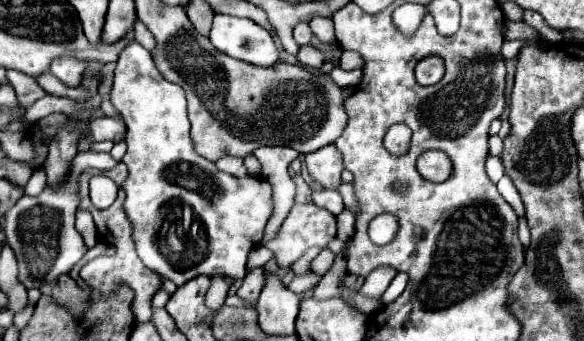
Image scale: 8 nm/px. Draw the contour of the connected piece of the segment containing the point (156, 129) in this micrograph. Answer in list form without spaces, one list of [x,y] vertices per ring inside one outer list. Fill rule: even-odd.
[[[137,41],[129,43],[119,55],[111,101],[127,125],[127,153],[123,161],[129,167],[129,177],[123,183],[127,193],[123,209],[133,225],[133,241],[139,259],[145,267],[175,285],[183,285],[197,275],[229,275],[243,279],[247,255],[263,239],[265,223],[273,211],[271,185],[253,175],[233,177],[223,173],[213,161],[197,155],[189,135],[185,91],[157,71],[151,53]]]

